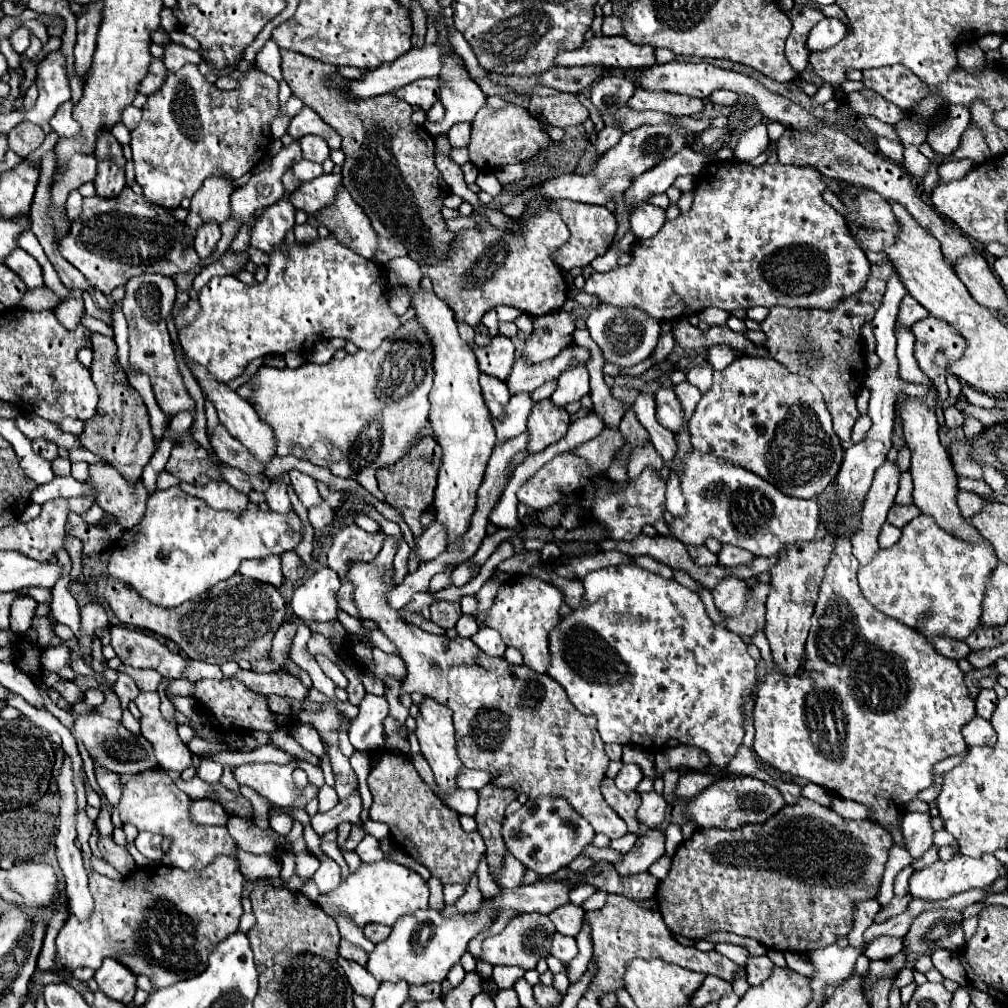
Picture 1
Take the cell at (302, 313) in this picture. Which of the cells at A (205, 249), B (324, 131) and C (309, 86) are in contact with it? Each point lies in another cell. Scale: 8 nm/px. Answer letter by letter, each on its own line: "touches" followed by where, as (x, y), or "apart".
A: apart
B: apart
C: touches (377, 263)

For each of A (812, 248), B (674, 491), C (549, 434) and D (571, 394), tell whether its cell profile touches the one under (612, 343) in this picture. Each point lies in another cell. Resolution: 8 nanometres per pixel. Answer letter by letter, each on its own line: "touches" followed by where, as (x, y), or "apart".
A: touches (632, 305)
B: apart
C: apart
D: apart

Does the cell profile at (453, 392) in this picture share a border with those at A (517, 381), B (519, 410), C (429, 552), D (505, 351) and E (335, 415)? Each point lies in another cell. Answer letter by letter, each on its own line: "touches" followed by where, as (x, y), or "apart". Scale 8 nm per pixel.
A: apart
B: touches (494, 430)
C: touches (445, 527)
D: touches (476, 359)
E: touches (432, 363)

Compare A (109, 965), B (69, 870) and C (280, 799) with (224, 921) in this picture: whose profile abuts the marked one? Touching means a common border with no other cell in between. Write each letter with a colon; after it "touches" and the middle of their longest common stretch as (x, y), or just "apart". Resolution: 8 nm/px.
A: touches (119, 962)
B: touches (93, 903)
C: apart

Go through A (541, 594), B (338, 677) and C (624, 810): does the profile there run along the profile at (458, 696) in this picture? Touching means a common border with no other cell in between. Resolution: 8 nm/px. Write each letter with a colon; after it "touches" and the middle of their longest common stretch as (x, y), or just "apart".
A: touches (533, 669)
B: apart
C: touches (610, 806)

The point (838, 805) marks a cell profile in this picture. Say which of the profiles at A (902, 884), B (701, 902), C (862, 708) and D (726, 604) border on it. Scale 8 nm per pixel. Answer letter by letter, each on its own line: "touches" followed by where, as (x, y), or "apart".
A: apart
B: touches (849, 819)
C: touches (857, 802)
D: apart

